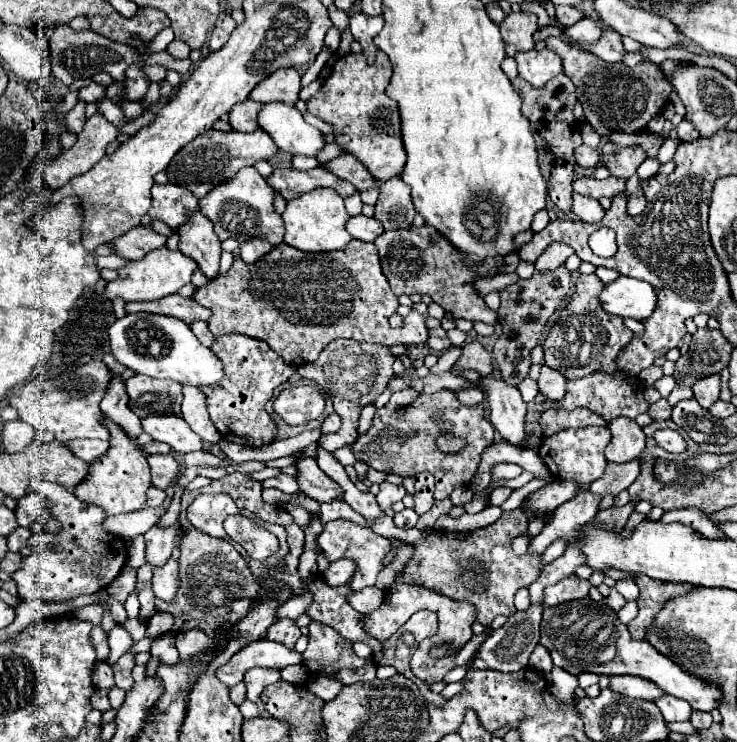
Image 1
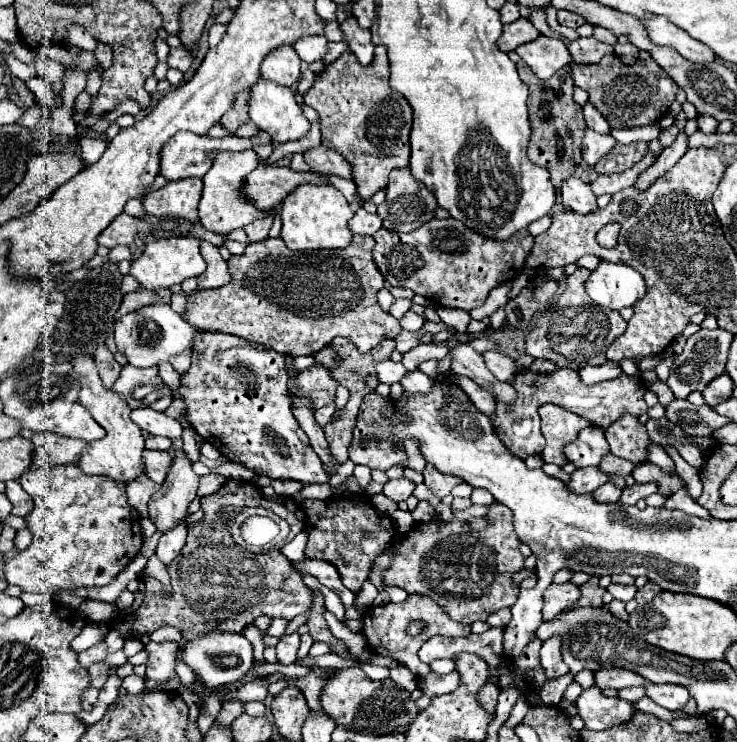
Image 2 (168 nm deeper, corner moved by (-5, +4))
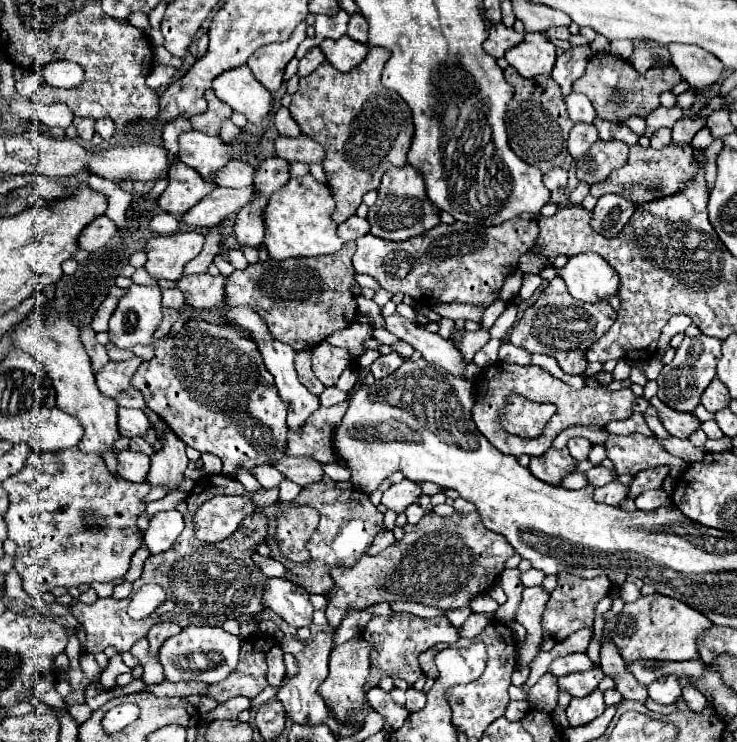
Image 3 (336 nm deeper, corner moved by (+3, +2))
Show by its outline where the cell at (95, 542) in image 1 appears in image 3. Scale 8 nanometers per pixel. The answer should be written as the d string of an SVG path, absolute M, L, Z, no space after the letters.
M69 447L47 453L33 451L27 465L1 485L9 495L9 509L3 515L7 535L17 543L15 571L23 577L25 591L31 597L57 589L63 591L69 587L79 587L81 583L113 581L127 573L131 557L143 541L143 533L137 527L137 517L145 511L143 497L151 491L147 481L131 483L117 479L111 475L101 455L83 453L79 447Z

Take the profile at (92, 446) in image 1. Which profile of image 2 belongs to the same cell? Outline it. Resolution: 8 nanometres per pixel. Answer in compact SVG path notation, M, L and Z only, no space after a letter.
M35 433L33 443L37 447L33 467L77 465L81 459L81 453L89 445L83 439L71 439L57 433Z

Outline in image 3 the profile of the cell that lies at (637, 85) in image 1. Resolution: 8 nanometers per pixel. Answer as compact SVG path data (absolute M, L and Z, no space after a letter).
M597 53L589 59L585 73L573 83L573 91L587 95L601 119L617 123L629 117L647 117L653 109L661 105L659 95L673 89L679 81L681 75L673 65L655 67L647 73L637 73L633 65L629 61L623 61L621 57L611 53Z

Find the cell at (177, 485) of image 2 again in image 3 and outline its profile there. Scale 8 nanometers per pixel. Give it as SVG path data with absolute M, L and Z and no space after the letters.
M143 409L145 415L149 417L151 429L157 433L157 439L161 441L161 449L151 457L151 469L147 475L147 481L151 487L163 485L169 491L175 491L177 485L183 481L183 471L187 469L187 455L185 455L185 443L167 427L159 431L155 423L159 421L159 415L153 413L151 409Z

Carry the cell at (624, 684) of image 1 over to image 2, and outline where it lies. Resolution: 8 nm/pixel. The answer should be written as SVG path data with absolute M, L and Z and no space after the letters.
M599 669L595 673L595 685L597 687L613 687L613 689L623 689L623 687L647 687L651 685L649 679L639 677L633 671L627 669Z

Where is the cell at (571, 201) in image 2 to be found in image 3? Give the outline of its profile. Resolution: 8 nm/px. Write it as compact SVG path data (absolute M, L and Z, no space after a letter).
M553 167L543 175L543 183L551 189L551 191L559 191L561 187L567 187L567 171L561 167Z

